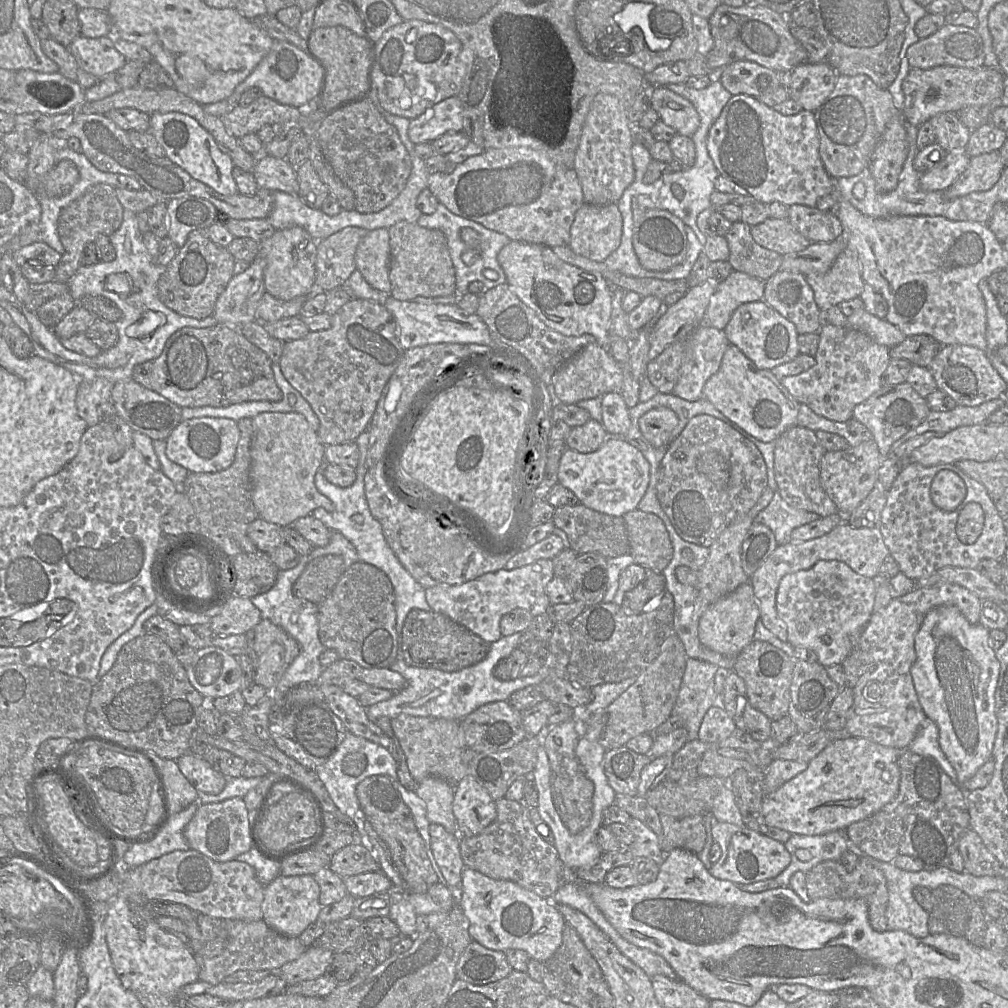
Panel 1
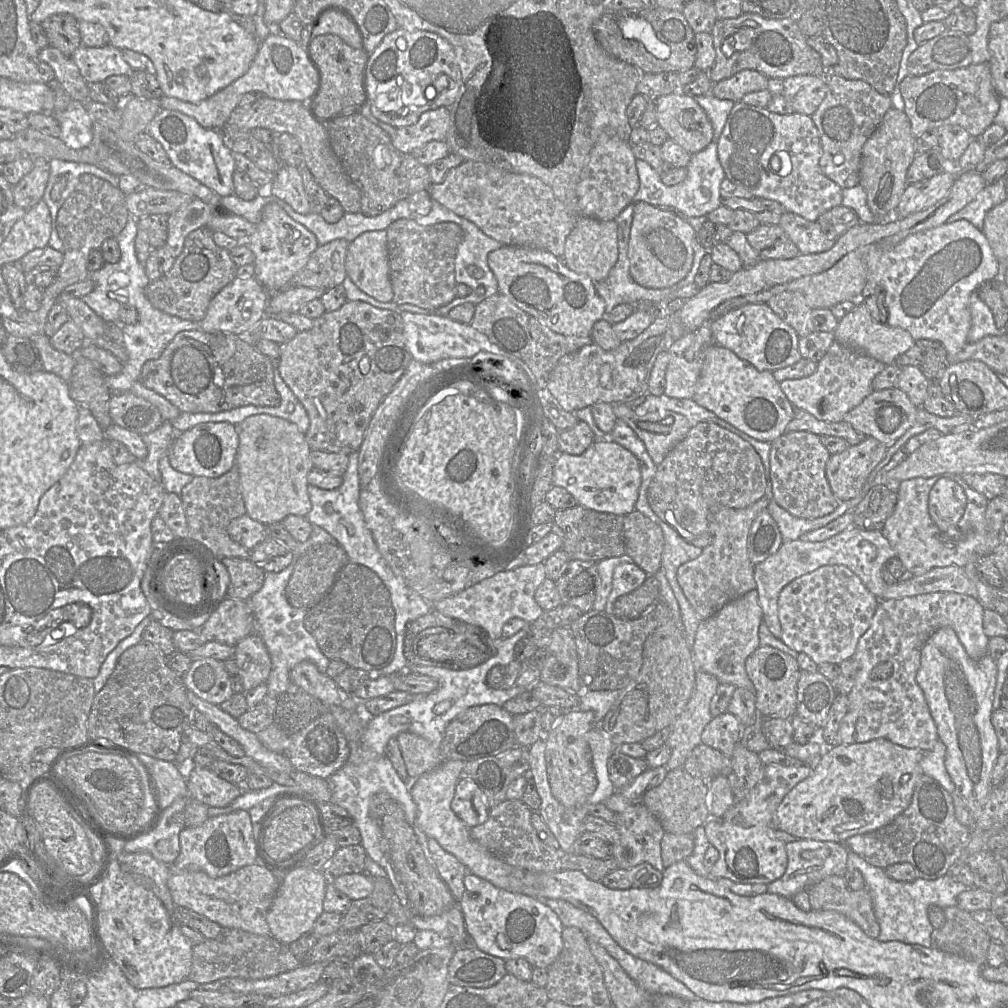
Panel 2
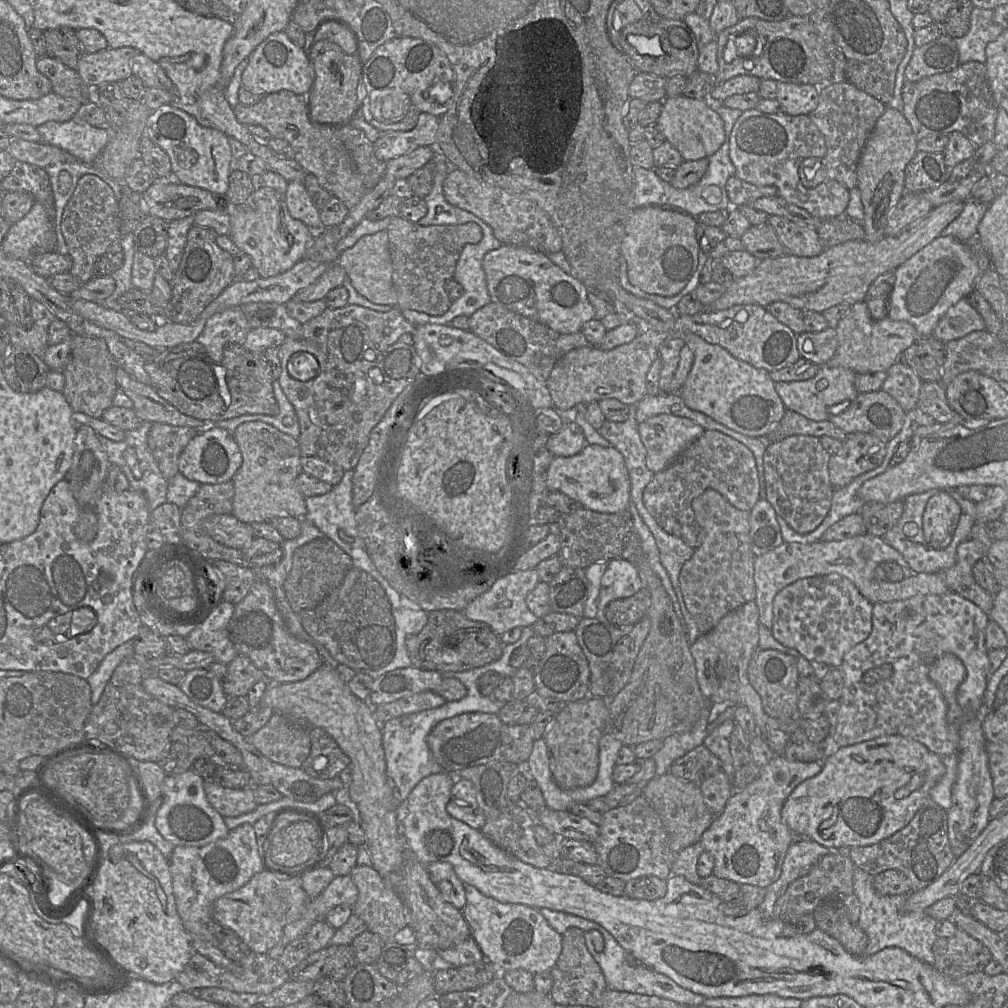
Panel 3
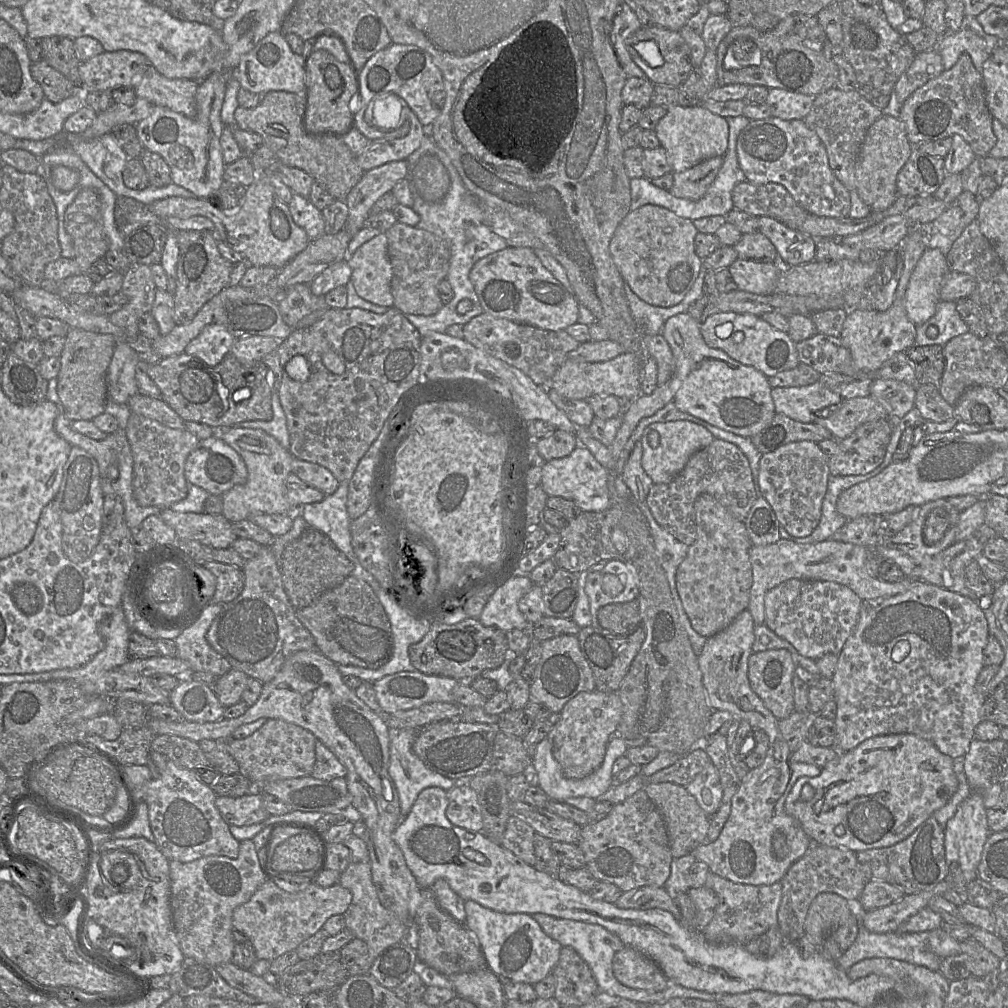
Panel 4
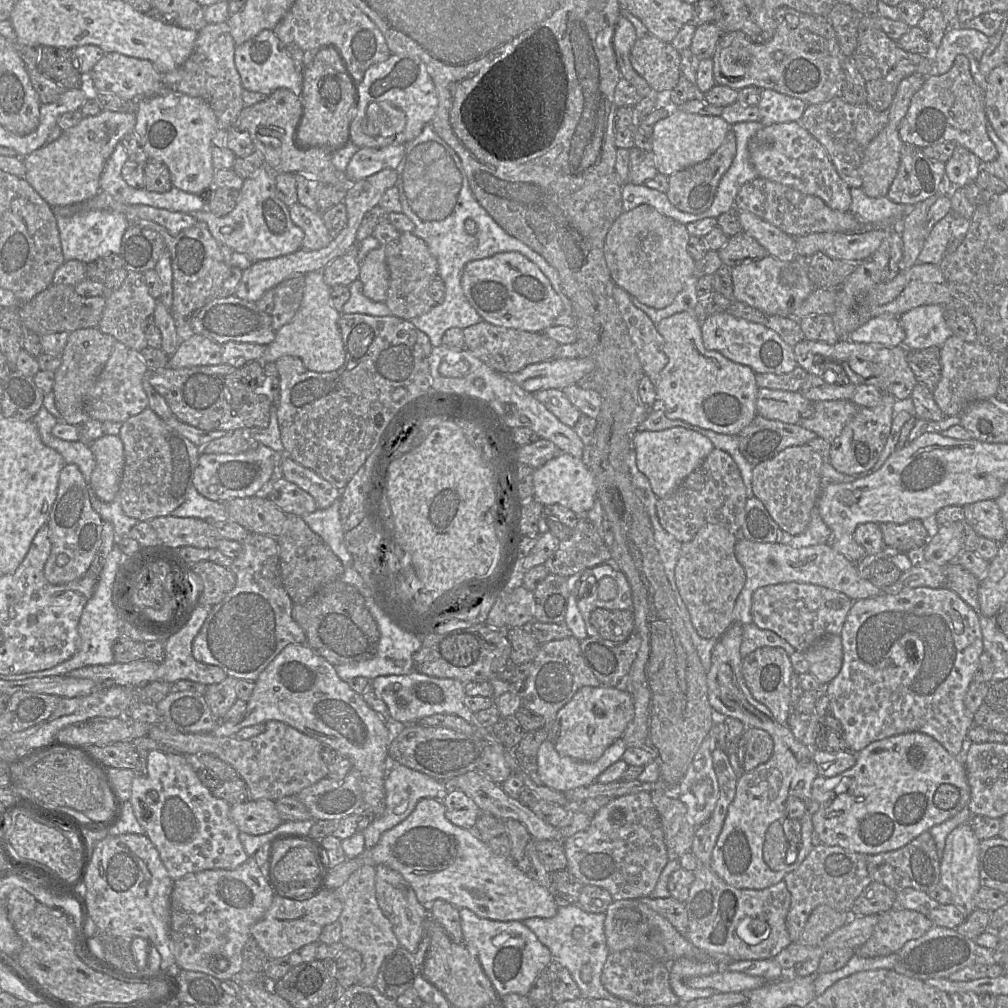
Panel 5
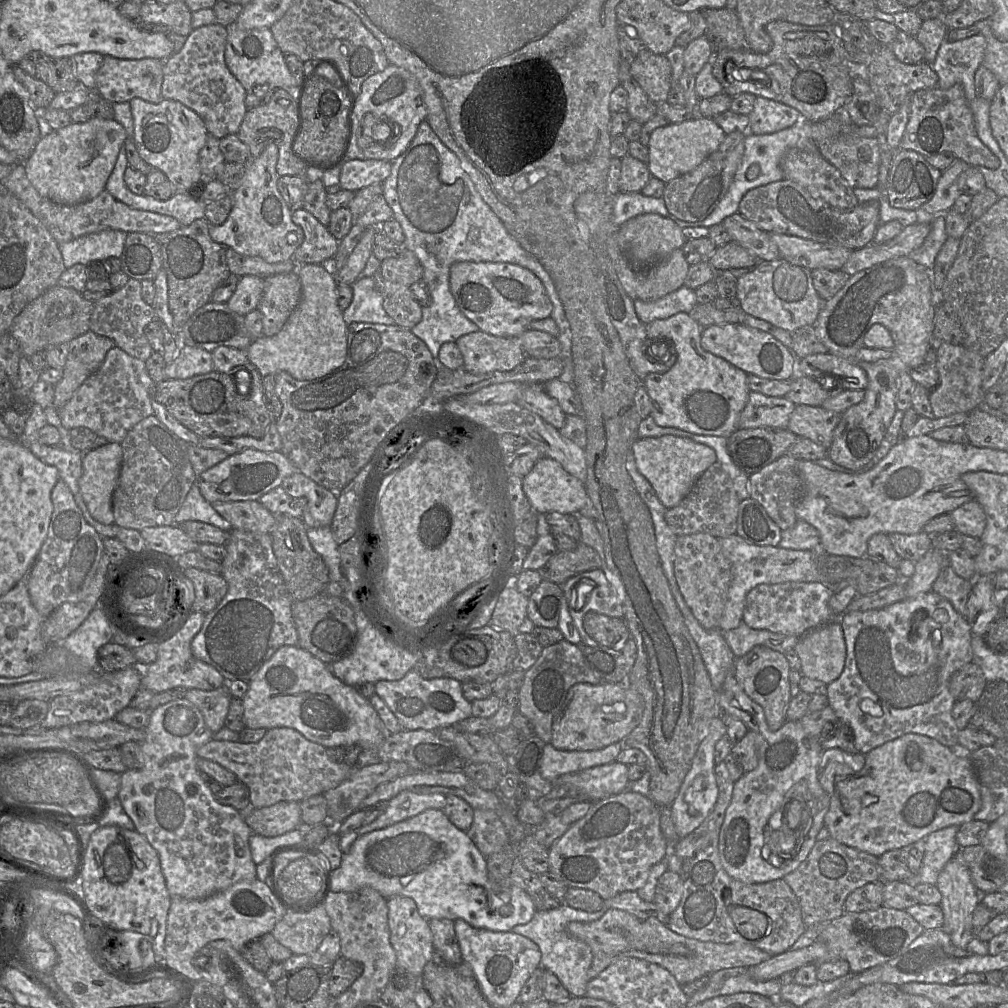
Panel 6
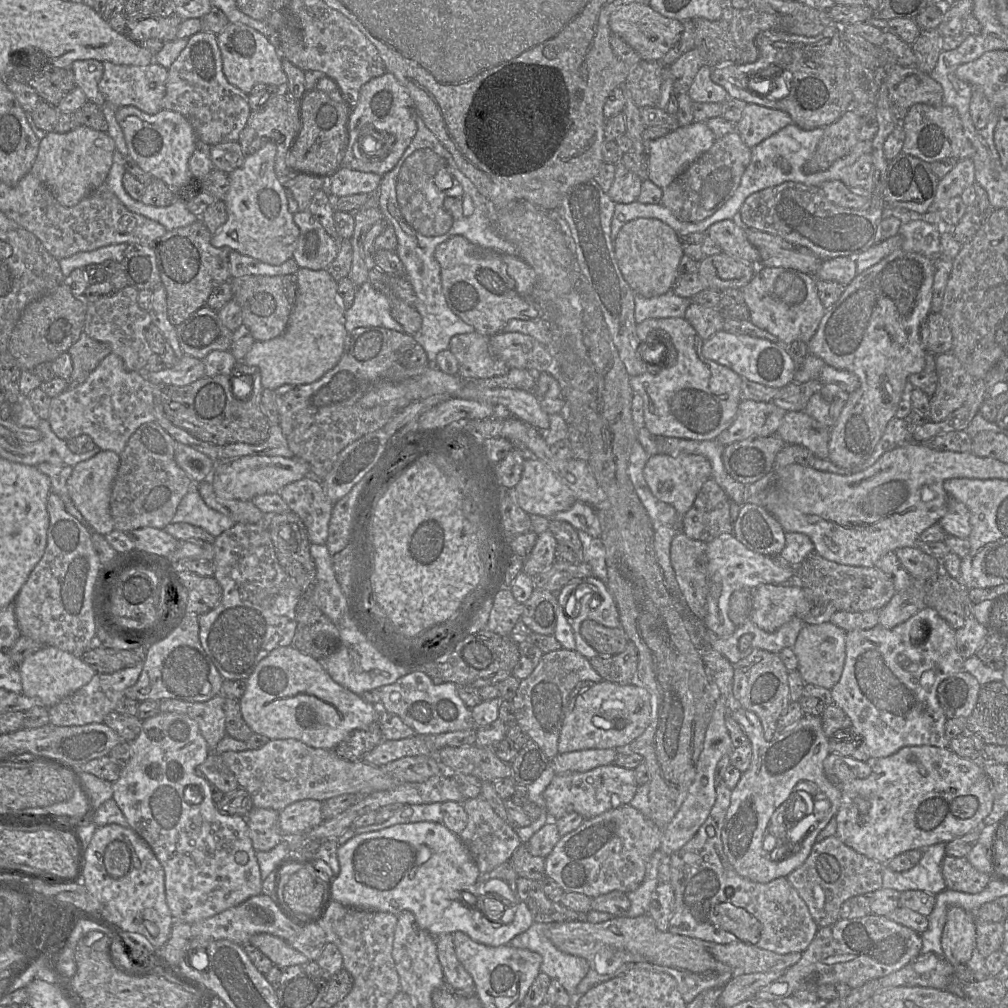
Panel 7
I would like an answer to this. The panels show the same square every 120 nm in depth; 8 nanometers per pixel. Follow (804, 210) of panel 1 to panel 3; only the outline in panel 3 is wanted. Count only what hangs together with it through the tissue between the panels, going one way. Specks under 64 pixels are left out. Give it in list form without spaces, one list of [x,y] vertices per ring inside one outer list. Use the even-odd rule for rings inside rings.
[[[769,215],[767,223],[773,227],[779,242],[790,255],[810,258],[824,250],[815,229],[797,225],[777,215]]]

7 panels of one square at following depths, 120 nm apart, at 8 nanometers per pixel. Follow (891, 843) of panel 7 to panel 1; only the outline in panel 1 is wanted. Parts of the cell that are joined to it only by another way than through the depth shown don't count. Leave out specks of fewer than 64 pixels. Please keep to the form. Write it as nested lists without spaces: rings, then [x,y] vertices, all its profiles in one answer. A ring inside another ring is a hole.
[[[849,737],[833,741],[808,763],[805,771],[763,797],[765,822],[791,835],[818,836],[832,831],[845,832],[848,826],[873,815],[896,797],[900,782],[897,760],[903,750],[885,747],[865,738]]]

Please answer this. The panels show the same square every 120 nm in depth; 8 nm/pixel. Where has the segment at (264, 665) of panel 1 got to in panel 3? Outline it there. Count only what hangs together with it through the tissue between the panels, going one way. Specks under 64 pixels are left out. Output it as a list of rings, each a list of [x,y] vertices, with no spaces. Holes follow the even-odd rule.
[[[237,655],[227,665],[222,686],[228,697],[246,696],[252,686],[262,679],[263,672],[247,656]]]

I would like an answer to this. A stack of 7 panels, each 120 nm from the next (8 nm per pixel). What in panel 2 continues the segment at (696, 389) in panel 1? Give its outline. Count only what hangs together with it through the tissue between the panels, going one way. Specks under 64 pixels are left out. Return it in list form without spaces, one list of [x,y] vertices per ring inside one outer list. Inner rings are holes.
[[[695,332],[687,333],[668,349],[670,360],[666,370],[664,390],[664,394],[668,397],[693,399],[703,365],[703,351],[692,361],[685,359],[684,352],[693,343],[695,336]]]

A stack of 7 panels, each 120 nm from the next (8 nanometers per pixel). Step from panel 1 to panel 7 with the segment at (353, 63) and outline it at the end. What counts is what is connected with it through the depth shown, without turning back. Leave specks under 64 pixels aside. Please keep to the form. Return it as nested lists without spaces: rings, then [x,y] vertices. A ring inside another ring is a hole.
[[[317,88],[306,91],[300,102],[302,129],[293,148],[293,168],[297,173],[314,173],[330,175],[335,173],[342,164],[342,159],[349,142],[349,118],[351,109],[346,103],[333,100],[325,92]]]

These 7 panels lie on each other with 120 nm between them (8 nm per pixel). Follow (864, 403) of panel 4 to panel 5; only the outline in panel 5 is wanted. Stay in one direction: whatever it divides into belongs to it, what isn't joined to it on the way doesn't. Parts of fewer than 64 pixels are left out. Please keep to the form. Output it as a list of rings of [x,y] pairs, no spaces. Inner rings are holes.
[[[851,400],[816,402],[813,403],[813,415],[801,419],[799,425],[815,432],[817,437],[832,444],[859,409],[860,407]]]

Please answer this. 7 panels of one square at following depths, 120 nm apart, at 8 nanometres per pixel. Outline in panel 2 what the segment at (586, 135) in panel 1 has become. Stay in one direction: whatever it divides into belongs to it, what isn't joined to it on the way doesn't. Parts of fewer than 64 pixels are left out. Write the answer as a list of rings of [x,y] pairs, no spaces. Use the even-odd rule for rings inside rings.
[[[604,130],[600,133],[576,188],[579,210],[583,216],[598,220],[615,220],[632,202],[639,188],[635,160],[632,144],[628,139],[620,138],[613,130]]]

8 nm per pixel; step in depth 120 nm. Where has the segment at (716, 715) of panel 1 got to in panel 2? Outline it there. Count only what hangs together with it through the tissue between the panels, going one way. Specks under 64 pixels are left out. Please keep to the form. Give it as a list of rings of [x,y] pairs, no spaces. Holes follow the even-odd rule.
[[[726,712],[710,720],[702,732],[702,744],[710,746],[732,761],[743,725],[733,714]]]

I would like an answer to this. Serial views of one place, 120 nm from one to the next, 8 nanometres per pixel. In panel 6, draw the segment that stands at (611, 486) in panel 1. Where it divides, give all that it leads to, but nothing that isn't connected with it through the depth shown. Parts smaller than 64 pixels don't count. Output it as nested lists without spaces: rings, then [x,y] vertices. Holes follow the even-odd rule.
[[[542,456],[523,477],[523,491],[537,514],[559,512],[578,515],[579,511],[589,504],[585,484],[565,471],[559,462],[546,456]]]

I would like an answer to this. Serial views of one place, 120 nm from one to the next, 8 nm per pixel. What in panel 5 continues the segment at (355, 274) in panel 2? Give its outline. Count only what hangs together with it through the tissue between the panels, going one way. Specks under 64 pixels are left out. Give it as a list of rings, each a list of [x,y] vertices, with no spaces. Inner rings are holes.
[[[385,246],[371,250],[360,263],[358,279],[363,284],[363,294],[374,302],[385,302],[389,288],[389,271]]]

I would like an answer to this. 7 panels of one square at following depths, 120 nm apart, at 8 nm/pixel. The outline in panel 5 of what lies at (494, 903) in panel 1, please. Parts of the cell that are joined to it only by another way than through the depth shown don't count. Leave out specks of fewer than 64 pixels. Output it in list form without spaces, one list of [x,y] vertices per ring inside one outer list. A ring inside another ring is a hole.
[[[461,908],[459,910],[463,942],[473,951],[479,960],[497,995],[503,997],[507,994],[516,993],[527,996],[538,975],[546,970],[553,960],[549,949],[543,945],[534,932],[526,927],[521,921],[496,921],[481,918],[468,908]]]

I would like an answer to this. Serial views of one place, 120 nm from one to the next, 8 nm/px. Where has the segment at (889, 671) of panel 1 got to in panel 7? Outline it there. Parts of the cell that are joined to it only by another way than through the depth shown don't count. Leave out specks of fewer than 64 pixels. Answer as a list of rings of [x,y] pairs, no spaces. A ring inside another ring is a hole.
[[[925,606],[918,613],[910,617],[907,621],[891,629],[885,629],[879,625],[869,630],[854,630],[846,633],[846,655],[841,677],[838,683],[830,689],[833,704],[842,709],[852,722],[852,729],[864,739],[871,758],[879,759],[888,757],[906,746],[936,746],[949,747],[949,741],[945,735],[946,715],[937,697],[939,684],[947,677],[963,671],[965,659],[956,648],[956,630],[953,629],[944,619],[942,619],[935,609]]]

